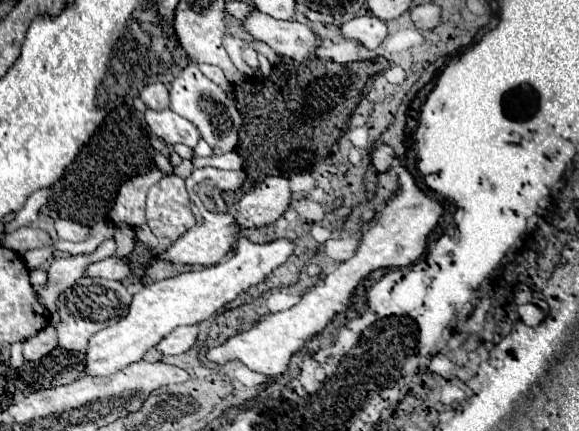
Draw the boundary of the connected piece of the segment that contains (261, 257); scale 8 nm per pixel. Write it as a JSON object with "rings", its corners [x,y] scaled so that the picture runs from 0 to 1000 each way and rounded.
{"rings":[[[413,543],[413,555],[408,587],[397,601],[380,606],[377,615],[249,661],[249,671],[242,671],[231,684],[228,712],[214,740],[207,740],[204,749],[155,782],[152,810],[149,810],[145,865],[149,870],[190,870],[190,865],[200,865],[221,852],[225,842],[242,838],[252,824],[252,814],[259,814],[280,782],[287,782],[304,759],[339,754],[366,735],[390,703],[404,698],[411,680],[456,652],[459,638],[480,615],[487,615],[508,578],[504,559],[497,555],[480,555],[480,559],[456,564],[456,568],[432,564],[420,543]]]}

